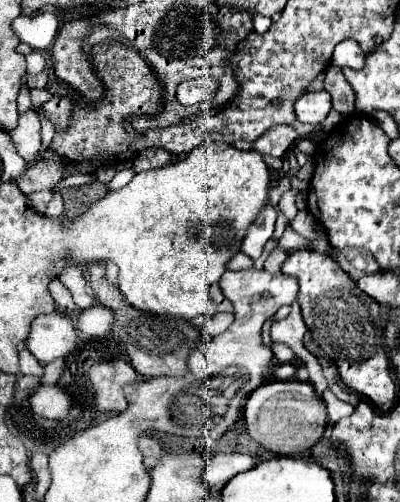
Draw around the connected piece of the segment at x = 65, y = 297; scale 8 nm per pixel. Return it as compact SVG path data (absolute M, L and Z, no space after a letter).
M54 279L54 281L50 283L50 291L52 291L52 297L54 297L60 313L64 313L64 315L74 315L74 313L80 311L80 309L74 305L72 293L64 287L64 283L60 283L60 279Z

